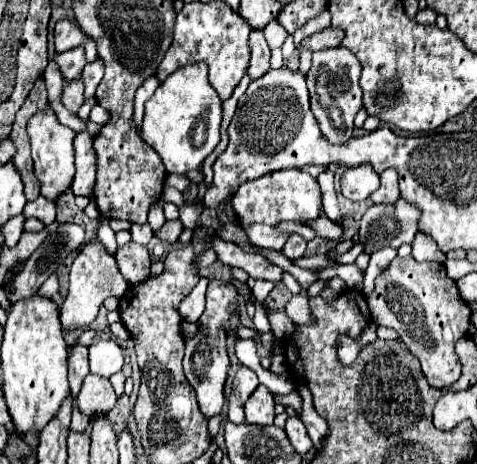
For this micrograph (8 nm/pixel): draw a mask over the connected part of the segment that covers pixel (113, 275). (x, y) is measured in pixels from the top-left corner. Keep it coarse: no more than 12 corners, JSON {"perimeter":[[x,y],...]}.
{"perimeter":[[94,239],[70,269],[64,331],[88,327],[106,297],[128,285]]}

